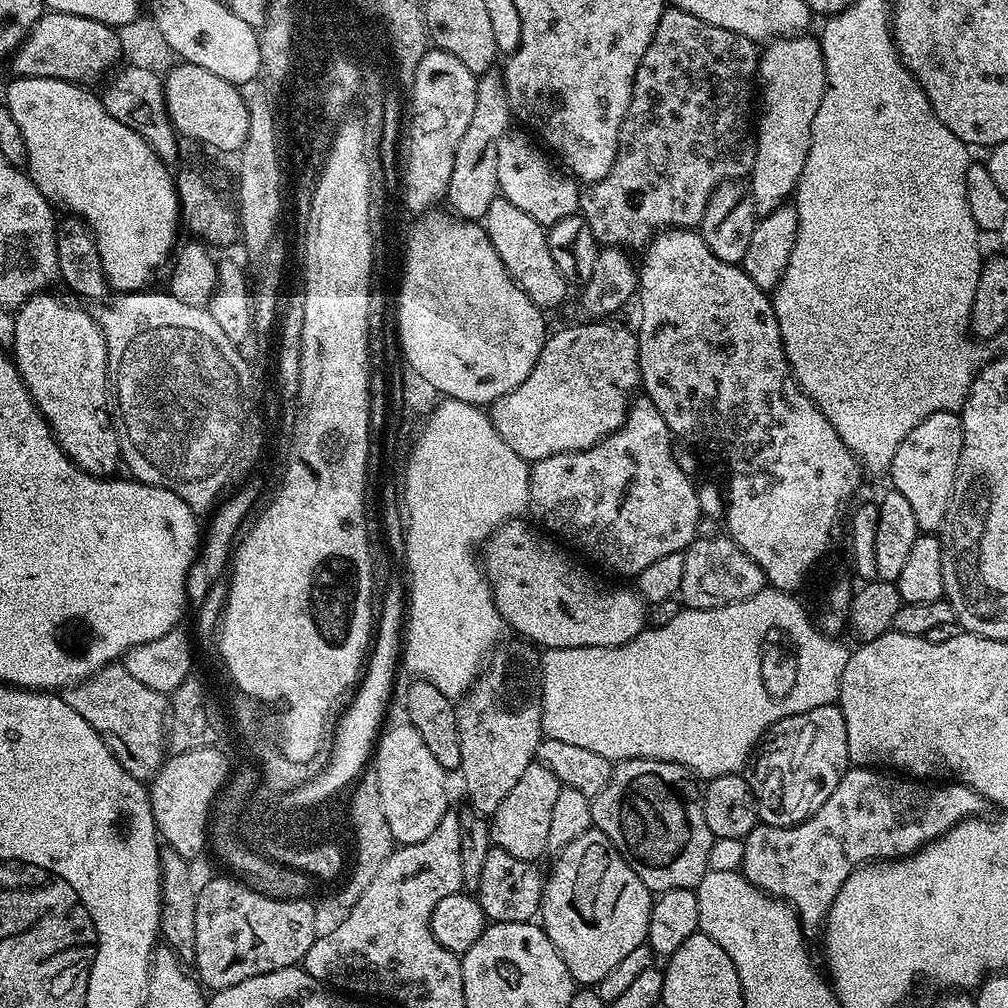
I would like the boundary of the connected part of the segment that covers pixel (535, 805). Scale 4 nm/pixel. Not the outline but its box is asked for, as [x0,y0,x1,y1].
[490,762,561,861]

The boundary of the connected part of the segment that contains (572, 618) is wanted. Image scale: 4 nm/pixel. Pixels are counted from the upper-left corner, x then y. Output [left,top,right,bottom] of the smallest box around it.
[482,518,646,650]

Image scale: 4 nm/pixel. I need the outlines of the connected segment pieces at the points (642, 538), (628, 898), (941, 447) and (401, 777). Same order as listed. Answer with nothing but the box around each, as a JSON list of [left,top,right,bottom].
[[528,398,701,578],[538,826,654,986],[890,412,962,534],[374,722,449,845]]

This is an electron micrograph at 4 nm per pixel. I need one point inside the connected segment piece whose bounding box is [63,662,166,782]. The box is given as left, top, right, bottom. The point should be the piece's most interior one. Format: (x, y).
(131, 718)

